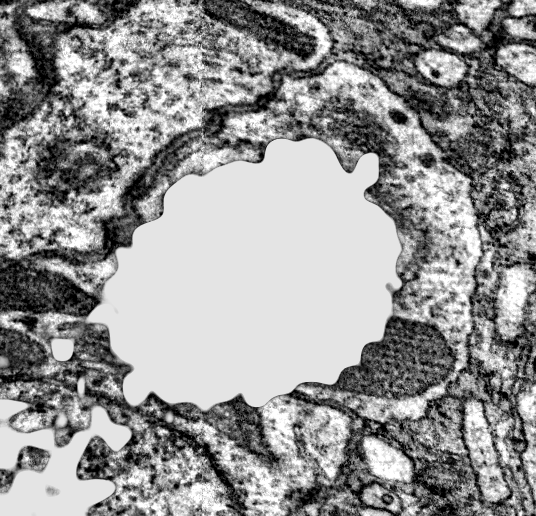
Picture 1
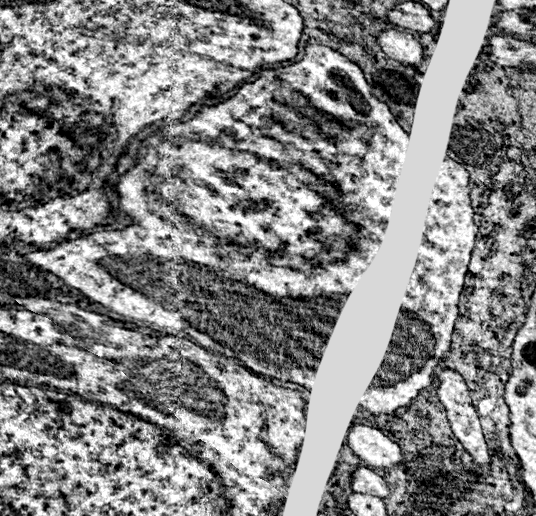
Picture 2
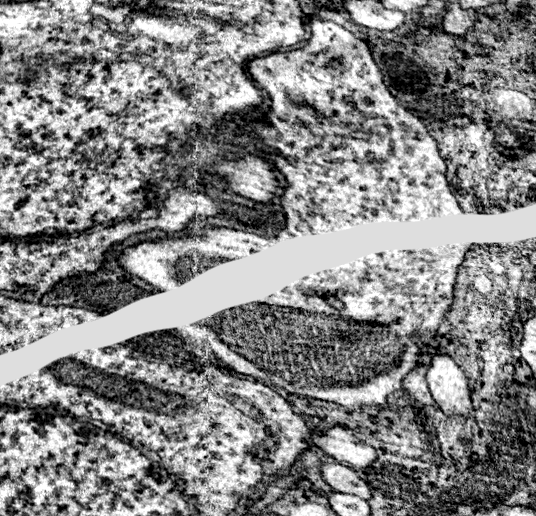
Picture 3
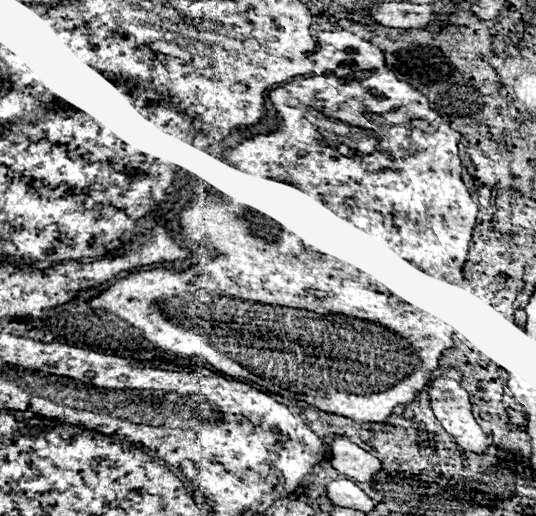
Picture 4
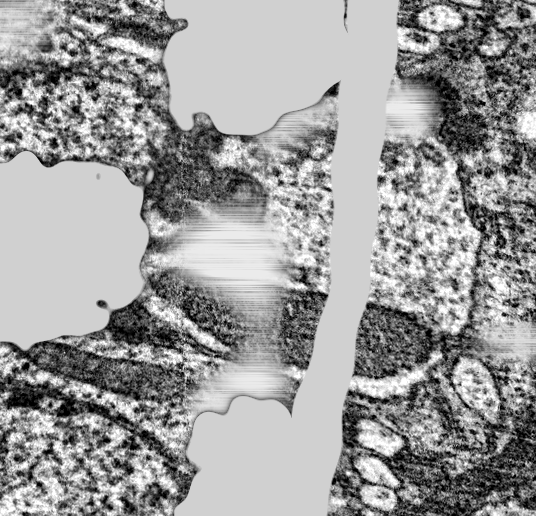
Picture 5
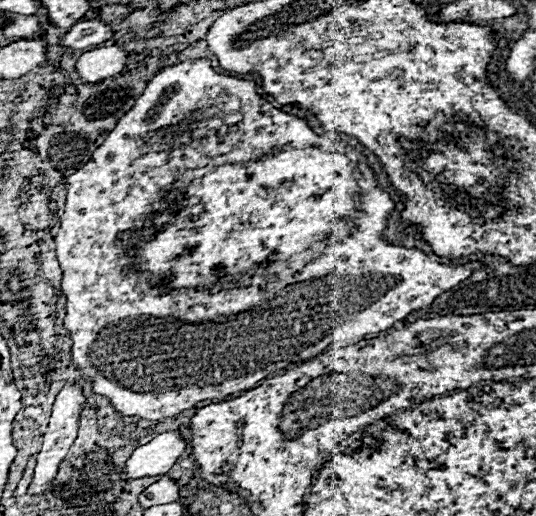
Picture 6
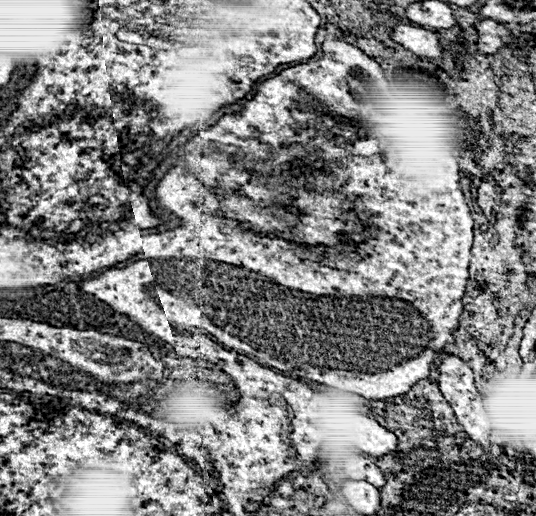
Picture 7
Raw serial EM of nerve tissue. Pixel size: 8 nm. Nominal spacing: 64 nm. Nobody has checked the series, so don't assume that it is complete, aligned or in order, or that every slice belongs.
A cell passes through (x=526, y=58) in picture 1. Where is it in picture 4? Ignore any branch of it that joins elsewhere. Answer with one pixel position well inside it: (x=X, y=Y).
(x=492, y=2)

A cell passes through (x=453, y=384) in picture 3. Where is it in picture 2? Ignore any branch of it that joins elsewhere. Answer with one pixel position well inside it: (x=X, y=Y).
(x=455, y=396)

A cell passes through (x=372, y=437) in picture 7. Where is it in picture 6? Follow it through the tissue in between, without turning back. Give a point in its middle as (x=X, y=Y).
(x=155, y=458)

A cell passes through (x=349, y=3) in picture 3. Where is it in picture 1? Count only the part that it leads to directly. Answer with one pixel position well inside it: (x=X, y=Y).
(x=443, y=68)

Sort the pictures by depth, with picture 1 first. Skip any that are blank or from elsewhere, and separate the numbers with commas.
1, 6, 2, 7, 4, 5, 3

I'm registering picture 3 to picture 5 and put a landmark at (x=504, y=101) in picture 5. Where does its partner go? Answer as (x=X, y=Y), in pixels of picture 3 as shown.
(x=480, y=83)

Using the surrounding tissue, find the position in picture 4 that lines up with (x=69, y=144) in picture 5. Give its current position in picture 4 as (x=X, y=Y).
(x=86, y=170)

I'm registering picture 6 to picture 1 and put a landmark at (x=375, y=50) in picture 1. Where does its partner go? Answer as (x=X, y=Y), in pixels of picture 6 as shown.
(x=160, y=50)

